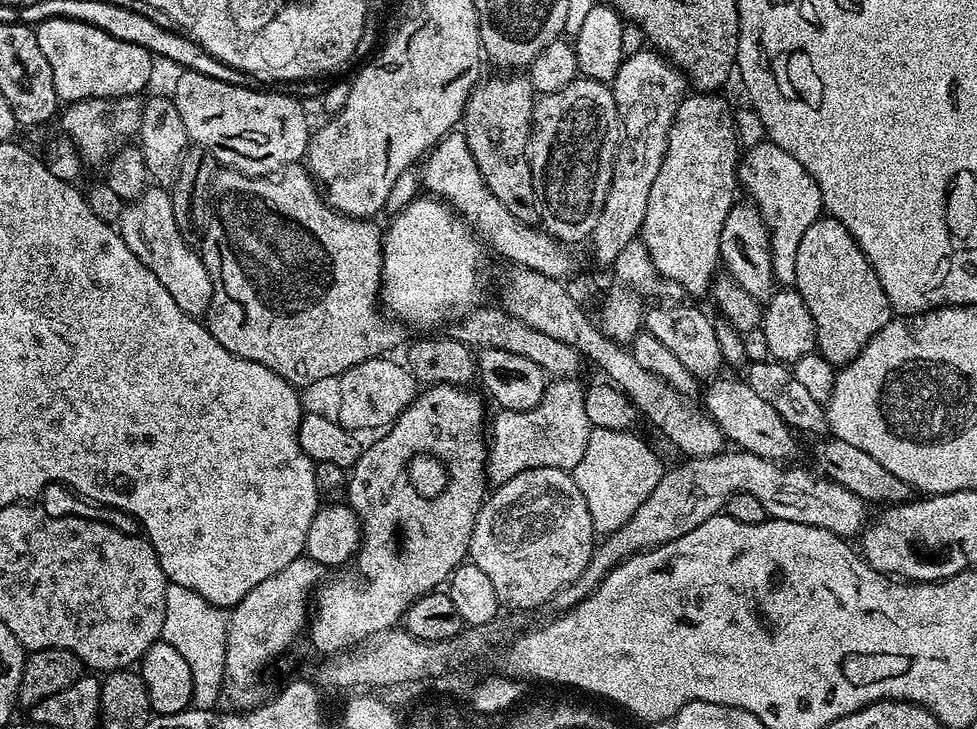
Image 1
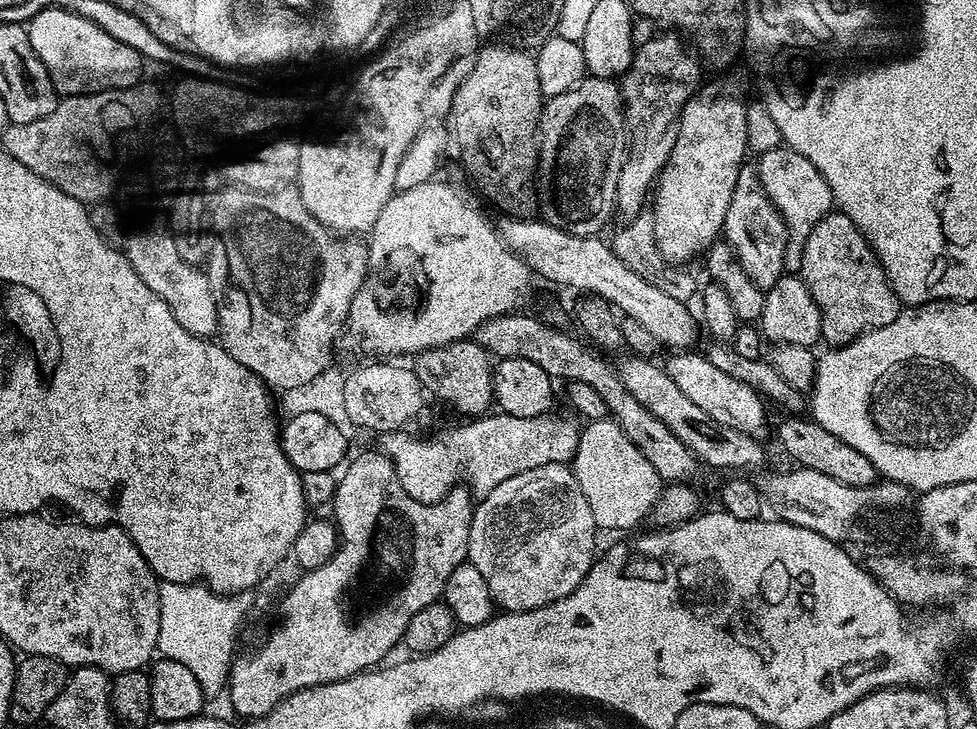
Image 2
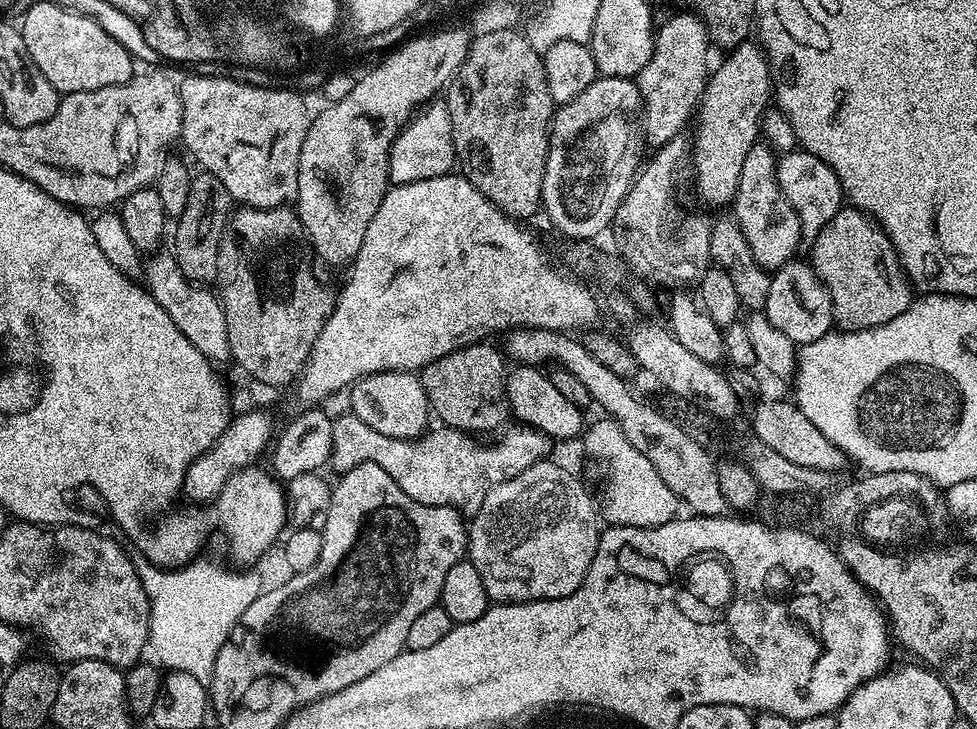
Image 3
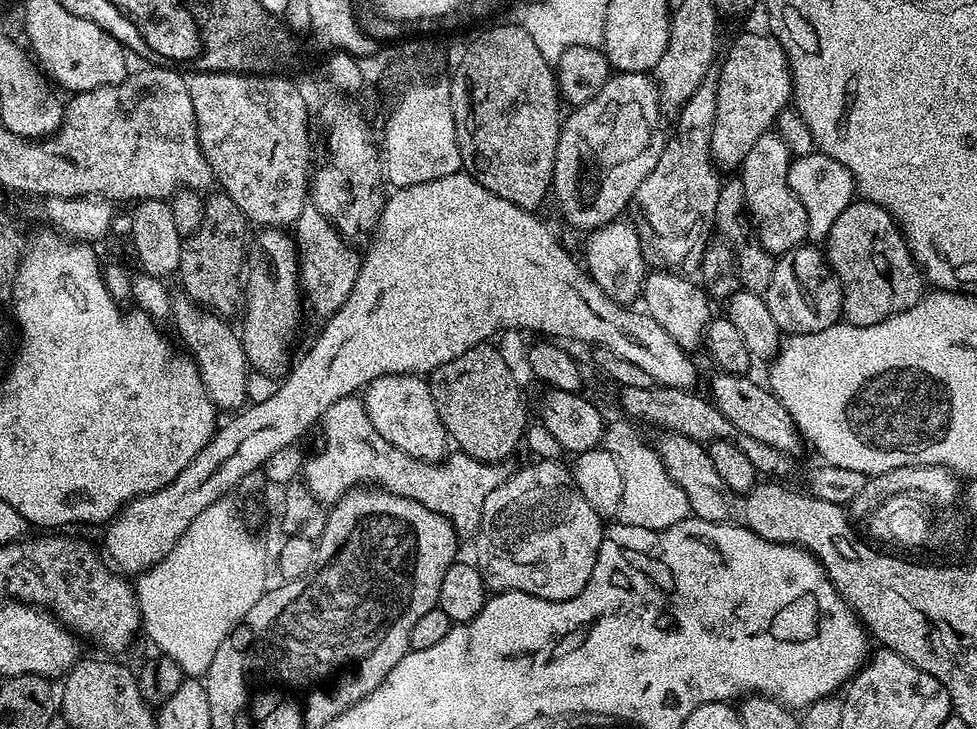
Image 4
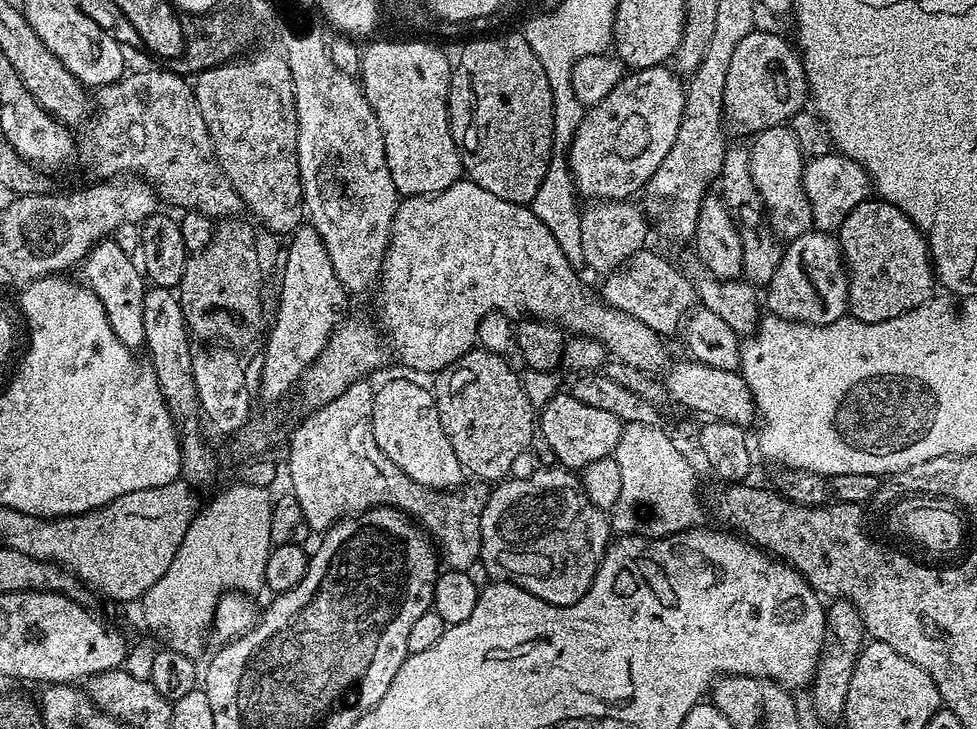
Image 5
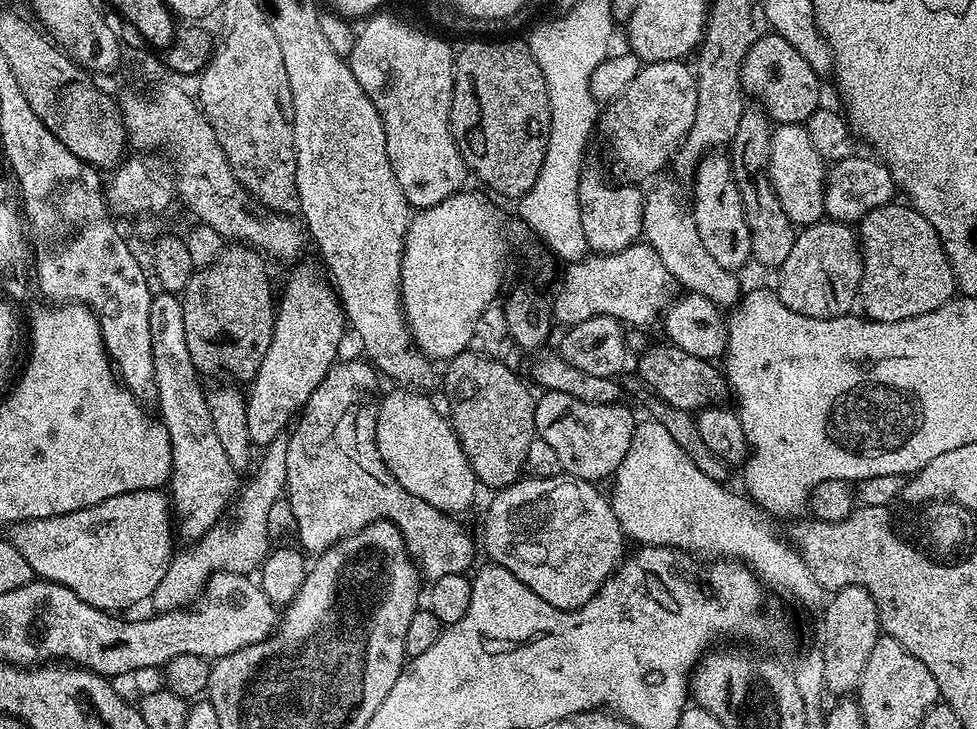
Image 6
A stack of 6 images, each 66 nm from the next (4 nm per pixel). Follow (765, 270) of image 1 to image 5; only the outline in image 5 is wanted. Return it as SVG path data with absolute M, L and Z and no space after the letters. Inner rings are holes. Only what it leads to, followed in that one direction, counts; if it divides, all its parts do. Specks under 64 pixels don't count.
M782 124L770 126L770 130L762 130L751 137L752 144L748 148L750 174L754 178L754 186L758 186L758 194L762 194L768 224L784 242L813 231L814 228L810 198L804 189L806 155L800 149L799 138L790 129Z

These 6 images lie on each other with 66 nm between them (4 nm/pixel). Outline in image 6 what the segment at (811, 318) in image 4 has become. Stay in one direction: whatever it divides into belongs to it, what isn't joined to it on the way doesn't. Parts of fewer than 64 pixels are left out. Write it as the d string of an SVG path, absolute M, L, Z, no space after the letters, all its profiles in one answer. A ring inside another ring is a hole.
M827 218L809 228L799 229L794 247L775 276L775 294L786 306L790 306L790 310L810 318L827 320L849 315L853 311L852 303L857 303L862 278L857 233L849 225Z

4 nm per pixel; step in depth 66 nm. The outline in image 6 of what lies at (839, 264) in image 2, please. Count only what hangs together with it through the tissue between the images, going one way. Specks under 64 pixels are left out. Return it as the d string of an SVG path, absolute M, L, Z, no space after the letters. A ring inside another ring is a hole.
M893 202L870 210L858 222L860 241L860 279L859 303L864 303L863 315L878 322L898 322L906 318L918 318L918 314L930 314L938 306L957 295L958 285L952 264L948 261L946 250L932 223L920 211L907 202Z

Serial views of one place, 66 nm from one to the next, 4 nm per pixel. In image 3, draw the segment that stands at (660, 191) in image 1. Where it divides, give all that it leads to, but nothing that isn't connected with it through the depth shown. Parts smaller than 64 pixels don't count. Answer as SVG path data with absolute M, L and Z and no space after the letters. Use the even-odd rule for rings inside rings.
M745 42L737 46L737 48L731 49L727 53L728 56L720 65L713 67L711 69L708 84L704 87L704 92L700 95L700 102L698 105L698 111L694 116L694 128L696 124L696 137L693 135L691 137L690 143L692 146L692 155L690 157L690 172L696 175L696 192L705 200L708 204L724 204L724 206L731 205L735 194L736 187L738 186L738 177L742 175L742 162L746 159L746 154L750 154L750 150L758 142L758 137L756 136L760 132L760 119L764 116L764 111L767 110L768 104L770 108L770 101L774 96L774 89L772 86L772 71L768 68L768 57L764 55L763 47L756 42Z

